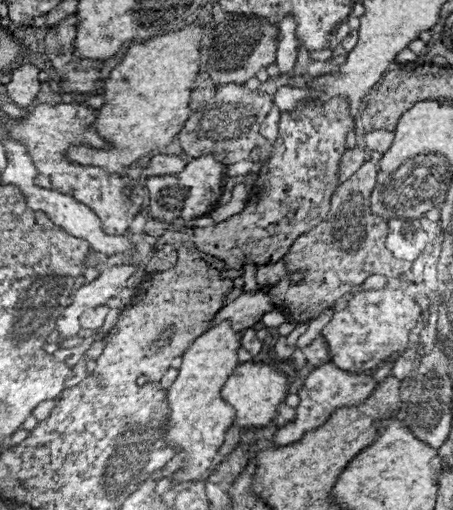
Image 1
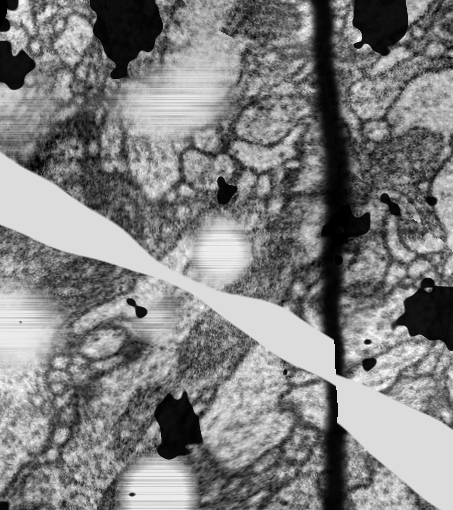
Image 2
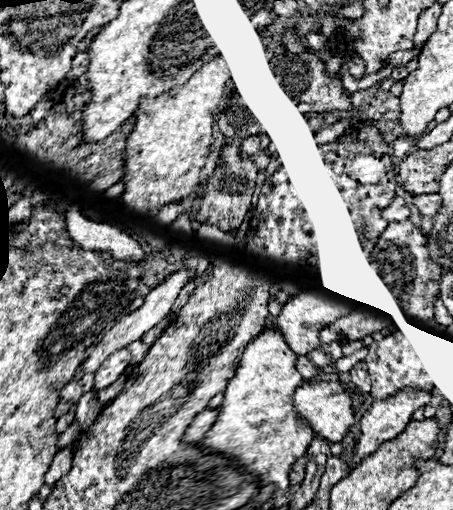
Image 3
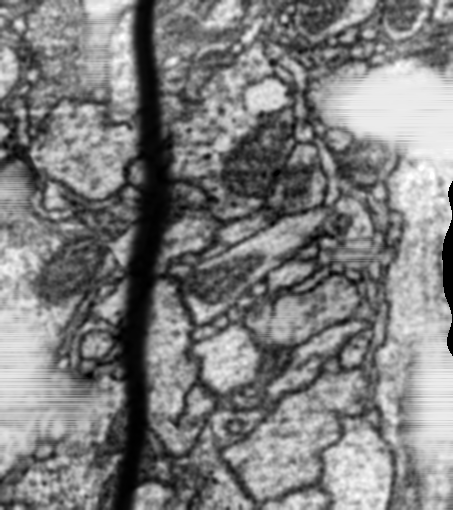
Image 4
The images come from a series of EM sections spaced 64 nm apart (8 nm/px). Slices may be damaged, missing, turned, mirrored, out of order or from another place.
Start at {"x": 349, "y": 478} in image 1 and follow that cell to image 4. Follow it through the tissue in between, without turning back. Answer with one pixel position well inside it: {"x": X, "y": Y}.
{"x": 359, "y": 476}

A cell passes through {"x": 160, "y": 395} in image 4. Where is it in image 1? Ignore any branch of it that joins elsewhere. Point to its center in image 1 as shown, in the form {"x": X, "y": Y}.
{"x": 199, "y": 417}

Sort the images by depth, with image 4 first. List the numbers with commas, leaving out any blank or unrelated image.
4, 2, 3, 1

